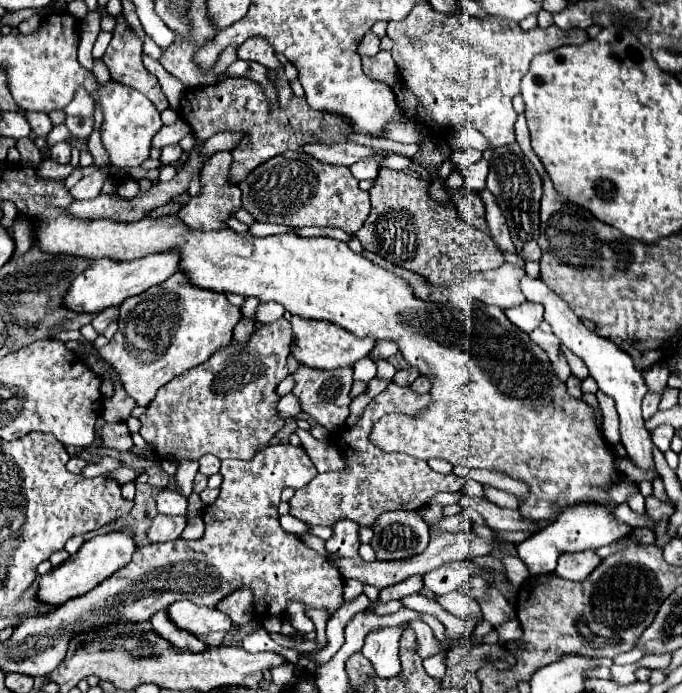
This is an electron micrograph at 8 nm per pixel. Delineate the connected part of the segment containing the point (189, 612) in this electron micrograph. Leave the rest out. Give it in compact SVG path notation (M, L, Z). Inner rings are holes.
M180 600L180 602L174 602L172 606L168 606L168 614L178 628L188 630L196 636L216 632L216 630L228 632L232 628L230 616L222 614L216 608L198 606L188 600Z

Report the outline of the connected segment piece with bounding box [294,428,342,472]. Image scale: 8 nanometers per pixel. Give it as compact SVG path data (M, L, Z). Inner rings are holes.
M296 428L294 434L298 434L298 438L302 440L302 446L308 452L308 456L314 462L314 466L316 466L318 472L342 470L340 452L338 452L338 448L334 448L332 442L316 440L308 430L302 430L302 428Z

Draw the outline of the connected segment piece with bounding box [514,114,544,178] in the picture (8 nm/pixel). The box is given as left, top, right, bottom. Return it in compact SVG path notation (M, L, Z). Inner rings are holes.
M520 114L520 116L518 116L518 120L515 122L514 130L516 142L520 144L522 152L528 156L528 160L534 164L536 172L538 172L538 174L540 174L540 178L542 178L542 176L544 176L544 166L542 166L542 162L538 160L538 156L536 156L536 154L534 154L534 150L532 150L530 132L524 114Z

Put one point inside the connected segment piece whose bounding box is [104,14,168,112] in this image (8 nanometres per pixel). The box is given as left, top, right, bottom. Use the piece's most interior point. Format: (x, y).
(124, 55)

